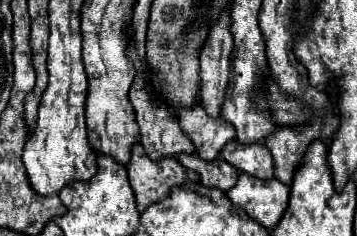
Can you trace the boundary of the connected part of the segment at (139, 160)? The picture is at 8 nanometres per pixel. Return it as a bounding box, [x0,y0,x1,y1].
[127,142,187,212]

